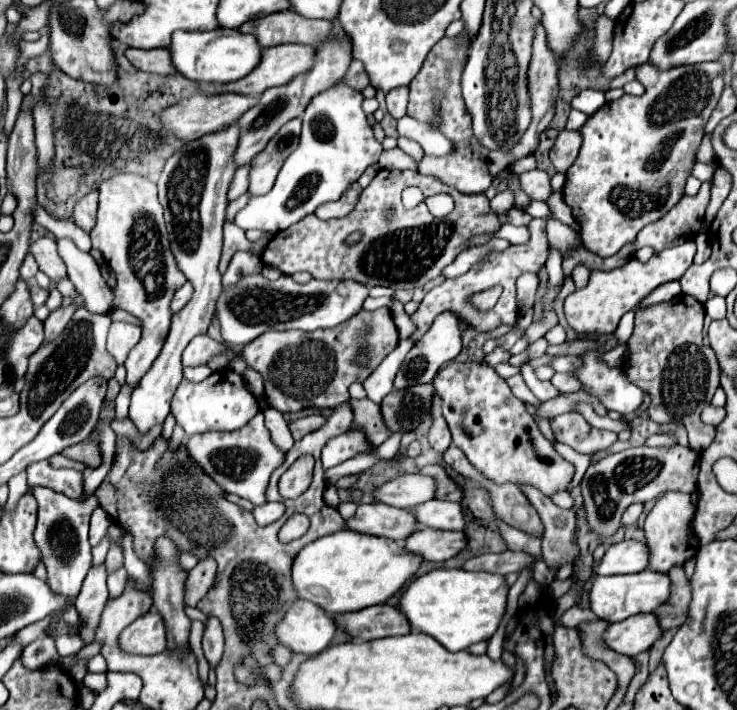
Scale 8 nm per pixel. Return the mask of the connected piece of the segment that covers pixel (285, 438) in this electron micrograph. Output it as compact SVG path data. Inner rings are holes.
M266 408L264 410L264 418L266 418L266 428L270 432L270 438L276 446L280 446L282 452L288 452L294 444L292 440L292 434L288 430L288 422L284 420L284 416L278 412L278 410L272 410L272 408Z

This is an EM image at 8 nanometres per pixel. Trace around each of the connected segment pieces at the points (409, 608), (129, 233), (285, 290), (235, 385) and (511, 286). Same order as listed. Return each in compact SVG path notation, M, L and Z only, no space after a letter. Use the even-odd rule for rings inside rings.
M432 570L418 576L402 594L398 608L406 614L412 630L436 638L446 650L458 652L492 638L508 606L508 584L504 576L468 570Z
M122 172L104 180L98 192L98 222L90 232L92 246L102 252L104 260L116 274L116 308L122 308L142 320L142 338L124 362L126 386L134 390L160 354L160 346L170 330L170 300L186 278L170 250L162 206L156 196L156 184L148 176Z
M250 274L244 276L234 286L222 288L218 300L216 300L216 318L222 328L222 338L230 346L244 346L252 342L256 336L268 332L268 330L304 330L312 332L316 328L332 328L338 326L338 322L344 322L360 312L364 298L368 296L368 288L360 282L352 280L310 280L308 284L298 284L290 276L282 274L278 280L268 280L262 274Z
M230 368L214 372L202 382L190 382L182 378L172 398L172 416L176 418L176 424L184 428L188 438L192 434L202 434L208 430L220 430L220 432L240 430L256 416L258 410L260 406L256 398L246 390L244 378Z
M534 218L528 224L530 234L532 234L528 244L510 246L504 252L492 252L484 260L474 264L466 274L462 274L462 276L458 276L454 280L446 280L440 286L436 286L434 290L430 290L424 296L420 308L410 316L410 320L416 326L416 332L412 334L412 340L418 340L424 332L428 332L428 328L434 322L434 318L444 310L456 312L466 324L470 324L470 326L474 326L478 330L492 330L492 328L496 328L500 324L512 324L514 326L516 318L518 318L516 316L516 278L522 272L538 272L538 268L546 262L546 256L548 256L548 240L546 240L544 226L546 226L546 218ZM492 286L502 286L502 296L498 298L496 306L492 310L488 310L488 314L478 314L478 308L464 308L464 300L468 300L472 294L484 292L484 290L488 290Z

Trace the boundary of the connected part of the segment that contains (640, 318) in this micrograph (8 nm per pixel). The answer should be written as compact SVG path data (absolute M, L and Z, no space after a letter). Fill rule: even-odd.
M678 294L670 302L638 310L634 332L628 340L630 356L626 364L626 374L632 384L648 392L652 398L648 408L650 420L656 424L690 422L692 426L686 426L686 430L694 450L704 450L714 440L714 432L698 432L700 428L696 428L694 422L720 386L720 364L714 350L702 344L702 324L704 306L686 294Z

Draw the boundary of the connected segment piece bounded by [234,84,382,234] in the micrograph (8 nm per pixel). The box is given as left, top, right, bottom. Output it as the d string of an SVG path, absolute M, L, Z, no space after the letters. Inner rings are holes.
M336 84L316 94L302 114L302 136L298 150L284 162L274 188L250 202L236 214L236 226L242 230L280 232L312 214L320 204L338 200L348 184L356 182L368 166L378 164L382 144L374 138L362 110L362 92Z

